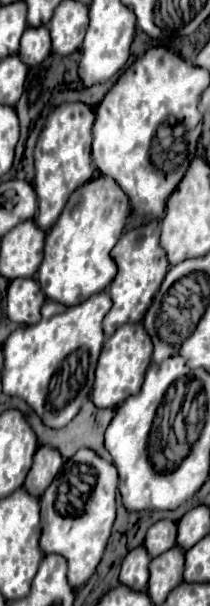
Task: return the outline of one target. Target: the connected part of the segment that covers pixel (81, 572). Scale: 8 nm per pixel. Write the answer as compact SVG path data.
M84 447L78 449L74 457L64 461L62 469L40 499L40 549L44 553L60 553L66 557L68 581L74 589L88 581L88 577L94 573L96 565L102 559L116 517L116 489L118 473L114 465L102 459L96 451Z

